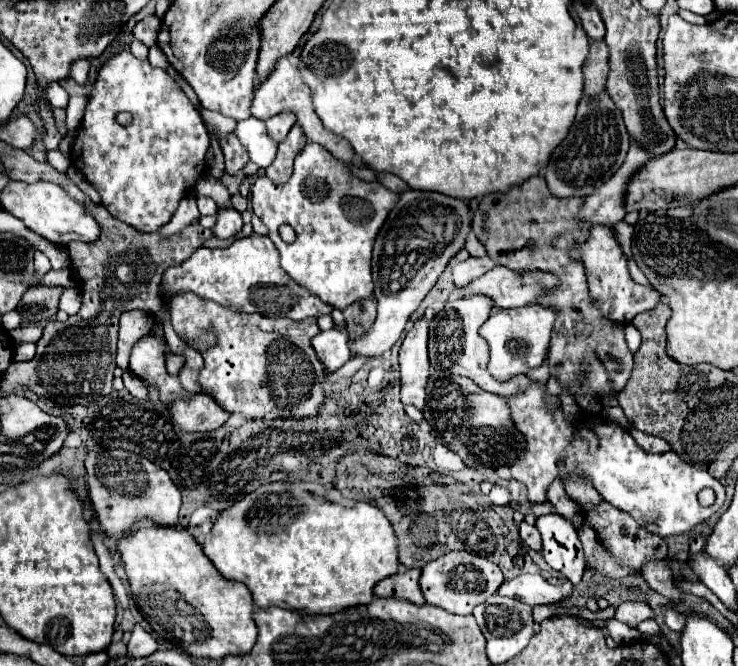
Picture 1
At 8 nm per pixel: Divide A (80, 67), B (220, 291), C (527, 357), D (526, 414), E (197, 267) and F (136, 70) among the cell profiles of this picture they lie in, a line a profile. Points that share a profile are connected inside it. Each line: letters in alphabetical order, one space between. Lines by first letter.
A
B E
C
D
F

